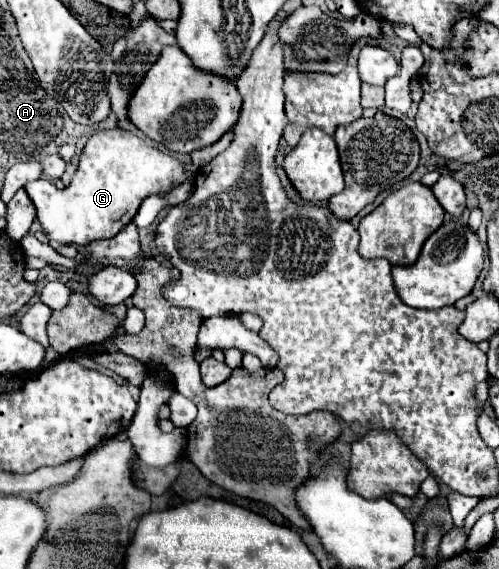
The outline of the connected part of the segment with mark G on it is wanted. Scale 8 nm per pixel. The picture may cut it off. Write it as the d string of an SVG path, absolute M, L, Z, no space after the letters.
M112 128L94 132L84 150L70 186L58 190L50 180L38 178L26 182L24 188L38 210L38 220L50 240L60 244L86 246L94 240L114 238L138 212L144 198L162 194L170 188L194 180L194 174L184 170L184 164L174 156L148 146L138 136Z

